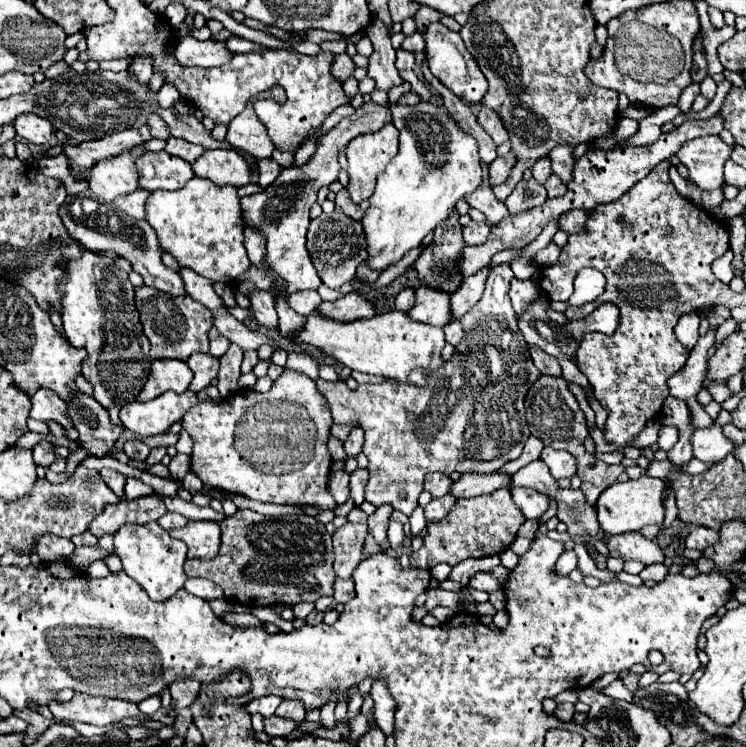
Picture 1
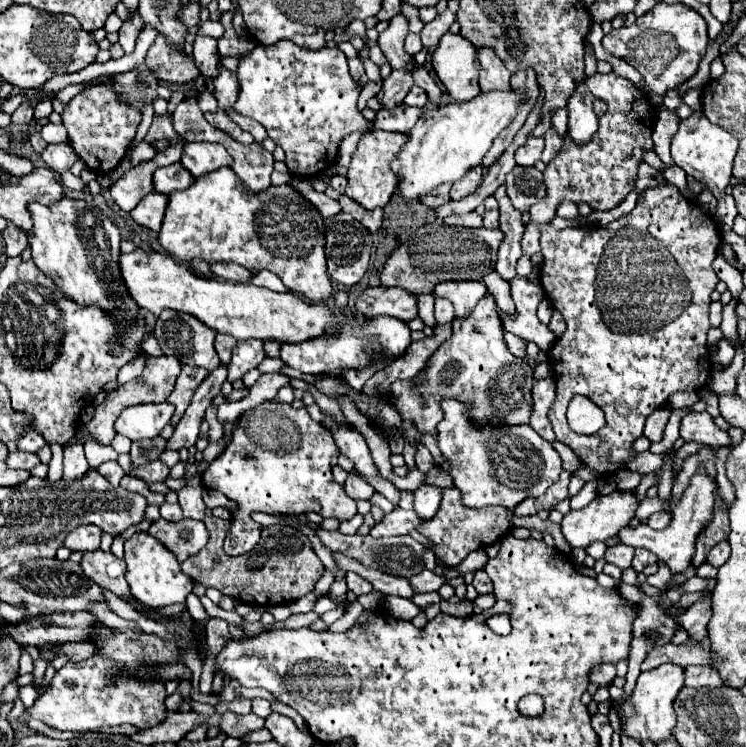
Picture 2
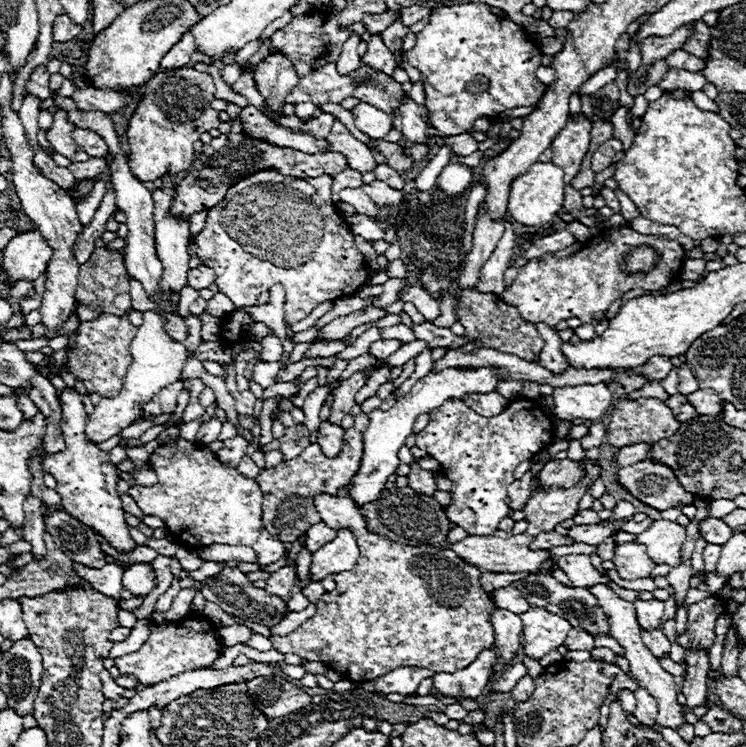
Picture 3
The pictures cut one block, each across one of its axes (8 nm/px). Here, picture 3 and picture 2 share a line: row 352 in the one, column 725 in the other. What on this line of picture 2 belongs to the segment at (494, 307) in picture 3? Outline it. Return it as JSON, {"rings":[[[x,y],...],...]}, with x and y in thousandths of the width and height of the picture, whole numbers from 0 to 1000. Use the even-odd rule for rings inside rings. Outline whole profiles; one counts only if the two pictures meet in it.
{"rings":[[[960,659],[960,677],[957,677],[957,696],[952,699],[952,704],[944,707],[944,712],[936,718],[933,723],[933,744],[928,750],[930,760],[936,760],[938,755],[946,752],[946,742],[968,723],[973,723],[979,715],[979,701],[976,701],[976,685],[971,672],[965,669],[962,659]]]}

